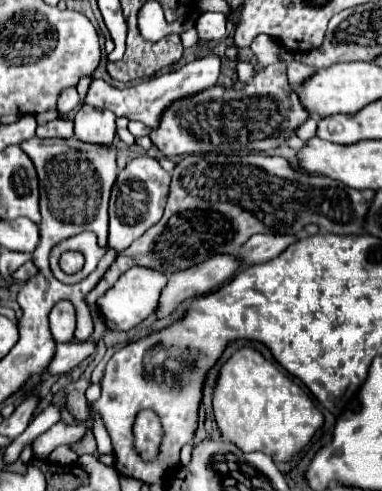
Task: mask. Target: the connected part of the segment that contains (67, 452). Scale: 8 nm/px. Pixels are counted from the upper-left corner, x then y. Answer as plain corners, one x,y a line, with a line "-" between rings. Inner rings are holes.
68,446
57,447
57,449
55,449
49,457
49,461
51,463
61,465
75,464
77,460
78,455

